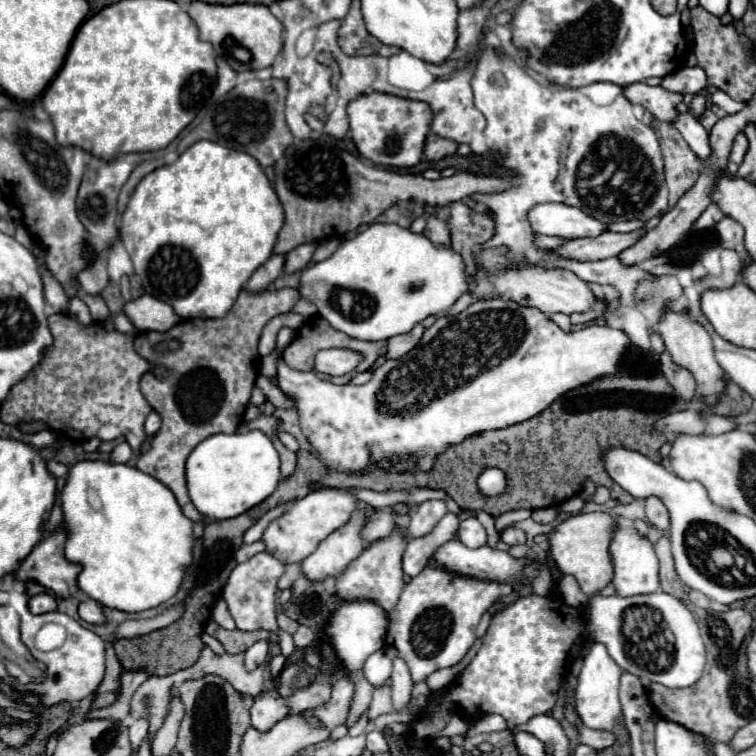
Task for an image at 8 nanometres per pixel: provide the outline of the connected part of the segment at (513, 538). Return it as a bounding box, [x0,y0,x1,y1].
[501,527,525,545]

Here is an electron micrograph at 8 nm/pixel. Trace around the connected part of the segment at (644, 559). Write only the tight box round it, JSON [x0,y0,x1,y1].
[611,527,659,597]

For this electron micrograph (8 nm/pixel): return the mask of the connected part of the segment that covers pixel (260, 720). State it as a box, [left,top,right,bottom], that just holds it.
[251,691,289,733]

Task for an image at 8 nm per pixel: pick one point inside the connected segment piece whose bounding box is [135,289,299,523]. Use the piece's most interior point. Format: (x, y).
(210, 379)

